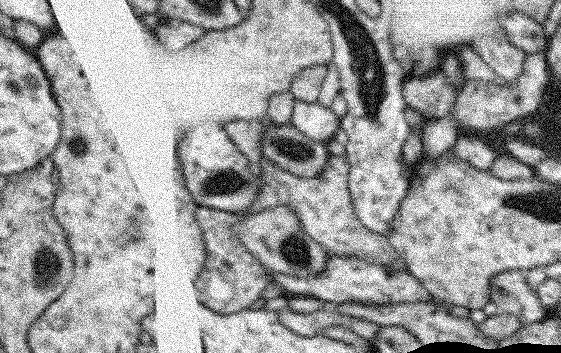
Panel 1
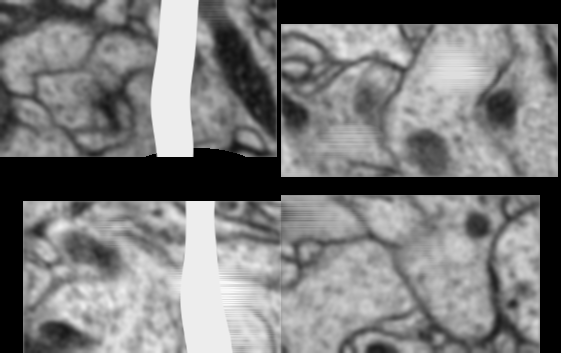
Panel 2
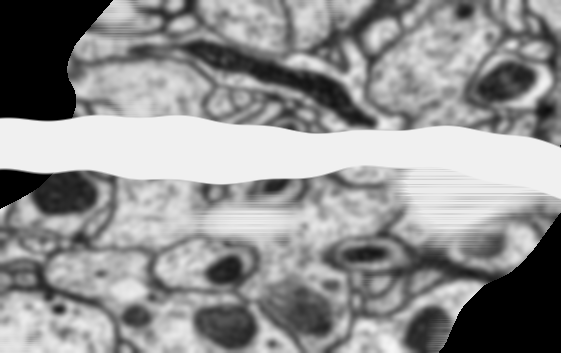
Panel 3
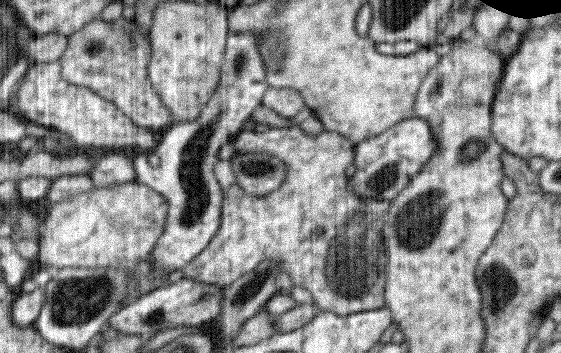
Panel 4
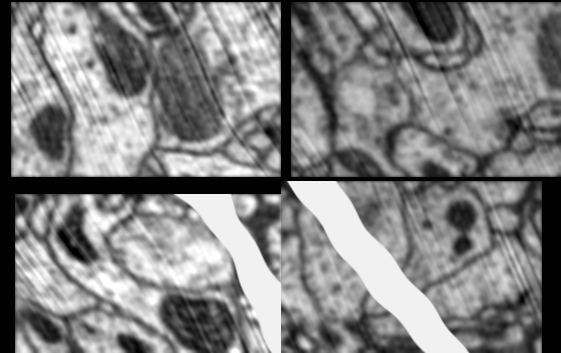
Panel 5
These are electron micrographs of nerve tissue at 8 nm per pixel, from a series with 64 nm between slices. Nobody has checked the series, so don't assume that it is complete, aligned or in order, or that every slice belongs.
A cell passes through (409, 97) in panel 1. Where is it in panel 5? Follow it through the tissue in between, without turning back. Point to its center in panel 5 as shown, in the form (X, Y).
(447, 229)

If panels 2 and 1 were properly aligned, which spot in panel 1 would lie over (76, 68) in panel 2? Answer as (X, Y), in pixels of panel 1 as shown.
(476, 82)

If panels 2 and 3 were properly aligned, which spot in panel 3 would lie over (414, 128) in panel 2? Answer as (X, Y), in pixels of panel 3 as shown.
(255, 334)

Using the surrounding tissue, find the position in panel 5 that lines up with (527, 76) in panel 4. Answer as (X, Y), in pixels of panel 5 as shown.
(300, 91)

